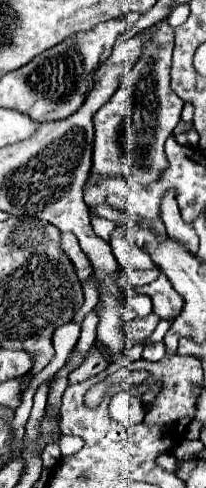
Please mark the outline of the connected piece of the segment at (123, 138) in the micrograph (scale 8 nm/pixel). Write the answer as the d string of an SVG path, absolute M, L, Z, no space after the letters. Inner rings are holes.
M168 19L142 31L146 37L140 59L134 67L120 77L116 93L94 115L94 155L92 173L96 179L102 175L124 175L146 185L160 177L166 169L164 141L172 137L180 121L184 101L170 87L170 59L172 59L172 27Z

